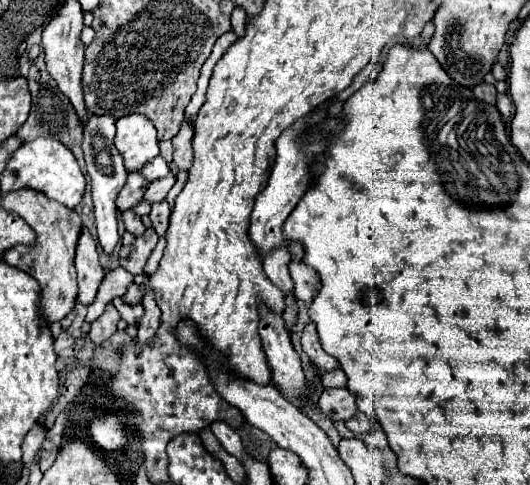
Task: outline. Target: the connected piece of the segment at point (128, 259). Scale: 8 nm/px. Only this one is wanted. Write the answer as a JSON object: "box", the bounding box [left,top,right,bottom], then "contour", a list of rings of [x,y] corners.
{"box":[119,228,159,276],"contour":[[[147,228],[143,236],[135,238],[133,244],[129,246],[121,246],[119,250],[119,262],[121,268],[125,268],[127,272],[131,272],[133,276],[139,276],[143,272],[143,266],[151,254],[151,250],[155,248],[159,236],[155,234],[153,228]]]}

